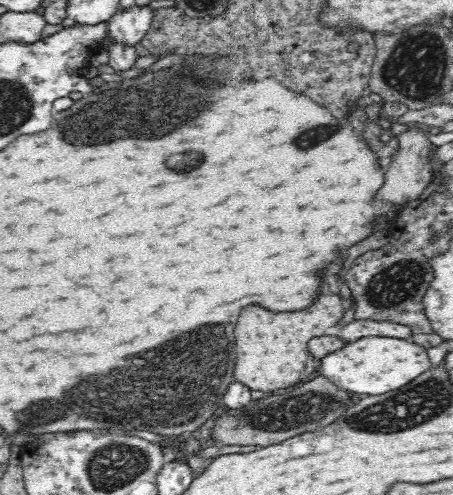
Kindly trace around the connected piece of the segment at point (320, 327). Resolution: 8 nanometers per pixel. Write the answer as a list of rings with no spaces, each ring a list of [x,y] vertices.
[[[321,280],[319,298],[305,310],[299,312],[267,312],[261,306],[243,308],[239,322],[235,326],[235,381],[245,384],[251,390],[273,392],[285,388],[289,390],[299,385],[315,368],[314,357],[309,354],[309,340],[323,336],[327,328],[335,326],[346,310],[343,298],[329,290],[329,284]]]

